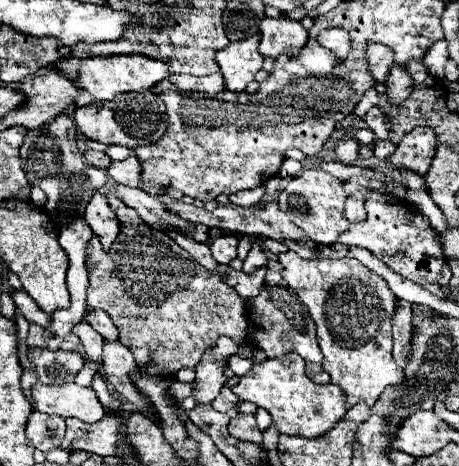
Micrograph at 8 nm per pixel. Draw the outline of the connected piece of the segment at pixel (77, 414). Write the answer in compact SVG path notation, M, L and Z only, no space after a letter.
M77 384L63 386L33 386L33 400L37 410L43 414L57 414L61 418L77 418L81 422L99 422L107 408L99 402L93 388L83 388Z

